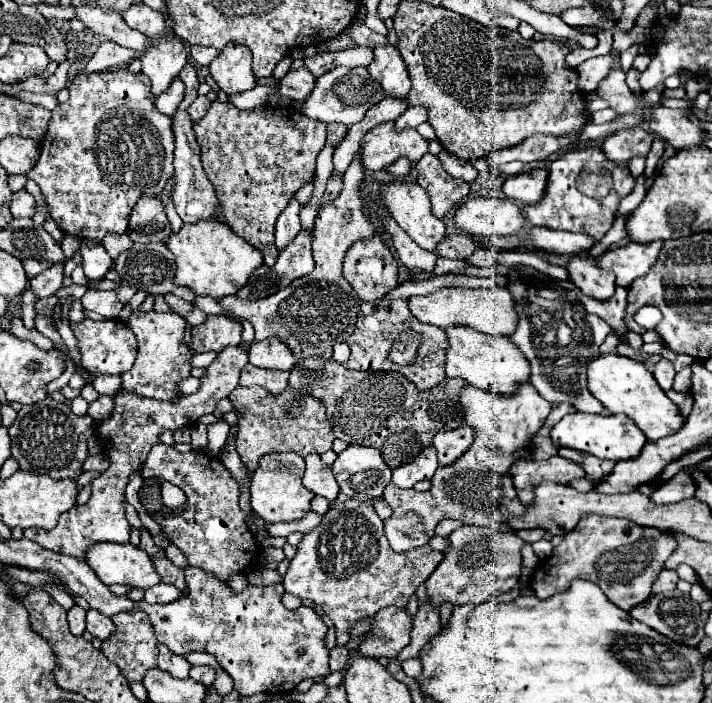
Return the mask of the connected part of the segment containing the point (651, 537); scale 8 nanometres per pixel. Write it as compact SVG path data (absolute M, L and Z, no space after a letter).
M582 516L578 526L554 548L552 556L536 566L530 588L538 598L550 598L558 592L566 592L574 578L584 578L596 582L612 604L628 612L650 598L650 588L674 548L676 540L668 532L644 528L622 518Z

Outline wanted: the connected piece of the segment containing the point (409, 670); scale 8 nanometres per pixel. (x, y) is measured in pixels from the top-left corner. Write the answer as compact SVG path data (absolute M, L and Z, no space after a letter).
M411 658L402 662L401 667L408 676L413 678L419 677L422 673L422 665L418 658Z

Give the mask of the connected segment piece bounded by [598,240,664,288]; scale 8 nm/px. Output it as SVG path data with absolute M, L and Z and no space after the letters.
M650 242L650 244L626 244L616 250L608 250L598 258L598 266L604 270L610 270L618 278L618 286L628 288L634 278L640 278L642 274L648 274L650 266L658 260L658 254L662 250L664 242Z

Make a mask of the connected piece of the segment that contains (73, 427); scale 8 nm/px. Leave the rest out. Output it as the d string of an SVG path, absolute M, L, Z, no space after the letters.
M48 396L42 402L22 406L18 412L14 424L10 426L12 458L24 472L46 474L54 480L76 480L80 476L84 460L88 458L86 442L94 432L96 422L90 416L76 416L70 406Z

